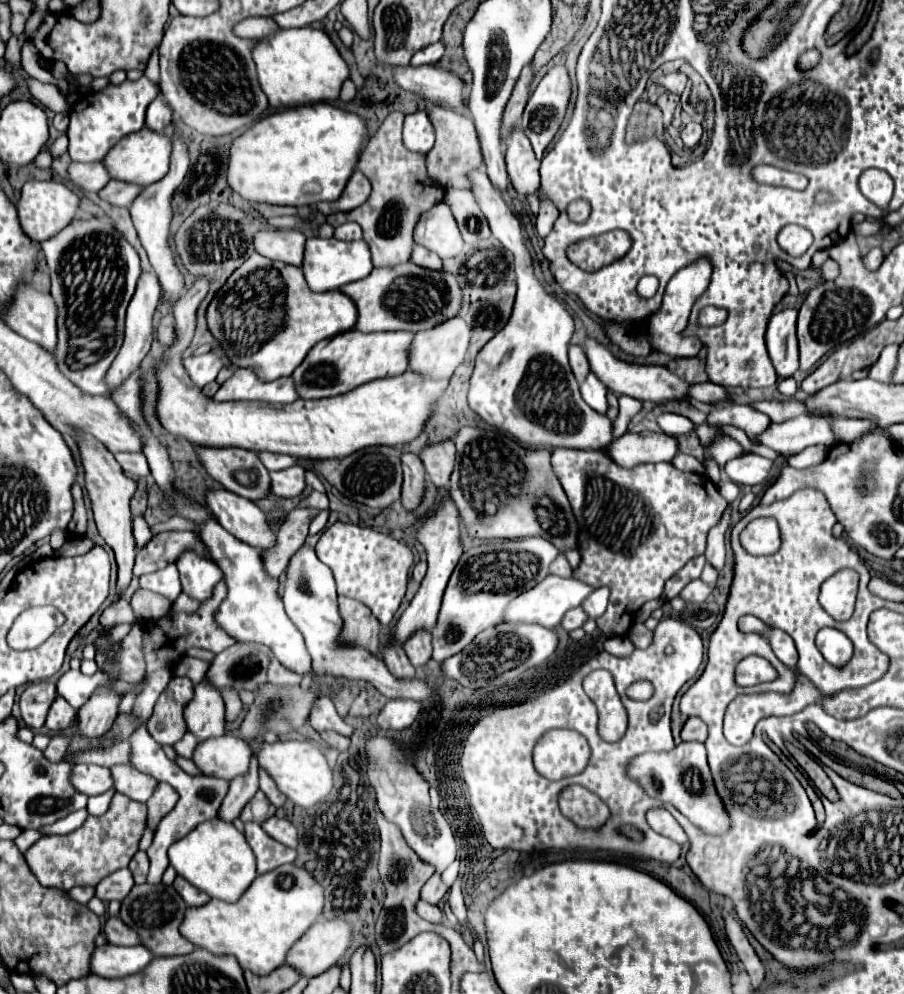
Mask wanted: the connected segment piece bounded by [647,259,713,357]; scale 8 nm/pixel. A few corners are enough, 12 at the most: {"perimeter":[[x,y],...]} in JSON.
{"perimeter":[[709,259],[673,275],[661,311],[649,319],[649,341],[669,357],[703,347],[683,337],[693,303],[709,287]]}

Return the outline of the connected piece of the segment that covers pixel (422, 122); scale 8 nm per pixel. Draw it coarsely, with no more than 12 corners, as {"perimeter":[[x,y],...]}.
{"perimeter":[[425,111],[405,117],[403,143],[425,153],[435,131]]}

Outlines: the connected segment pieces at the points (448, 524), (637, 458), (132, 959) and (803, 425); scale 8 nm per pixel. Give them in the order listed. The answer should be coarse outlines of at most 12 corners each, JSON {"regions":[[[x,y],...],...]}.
{"regions":[[[451,499],[417,527],[429,569],[393,633],[403,643],[437,623],[463,553]],[[627,431],[605,447],[617,465],[671,461],[677,441],[665,433]],[[141,945],[95,947],[89,969],[99,977],[143,971],[151,951]],[[799,415],[773,423],[757,443],[783,457],[809,445],[835,445],[823,415]]]}

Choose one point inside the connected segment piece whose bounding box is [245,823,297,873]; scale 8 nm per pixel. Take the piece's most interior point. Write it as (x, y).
(269, 853)

